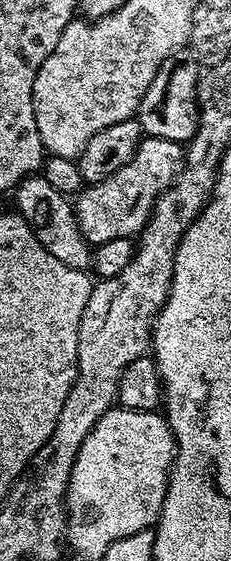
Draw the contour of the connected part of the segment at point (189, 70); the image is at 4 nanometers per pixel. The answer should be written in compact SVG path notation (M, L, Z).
M183 49L170 56L168 66L163 65L156 73L152 85L146 90L141 105L138 106L136 119L142 122L145 134L159 139L171 139L177 143L188 141L198 128L198 76L199 60L189 50Z

